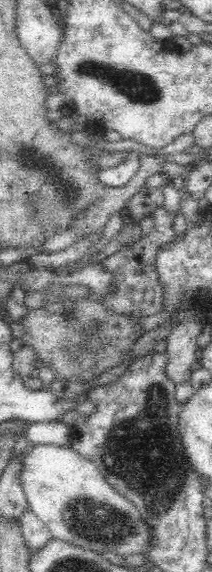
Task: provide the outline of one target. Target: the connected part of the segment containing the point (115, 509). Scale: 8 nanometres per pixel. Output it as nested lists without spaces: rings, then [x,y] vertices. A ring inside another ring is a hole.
[[[30,443],[19,456],[19,467],[19,480],[28,508],[45,524],[54,538],[97,553],[107,551],[119,556],[142,555],[147,548],[150,537],[148,528],[134,506],[107,484],[92,462],[77,454],[69,445]]]

